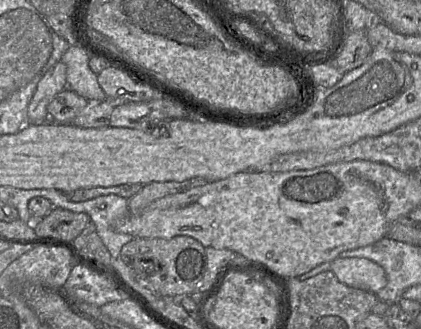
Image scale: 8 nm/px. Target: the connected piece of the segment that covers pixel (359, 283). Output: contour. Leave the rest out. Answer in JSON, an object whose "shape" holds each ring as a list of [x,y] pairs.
{"shape":[[[337,257],[331,270],[341,283],[375,294],[387,285],[383,267],[366,258]]]}

